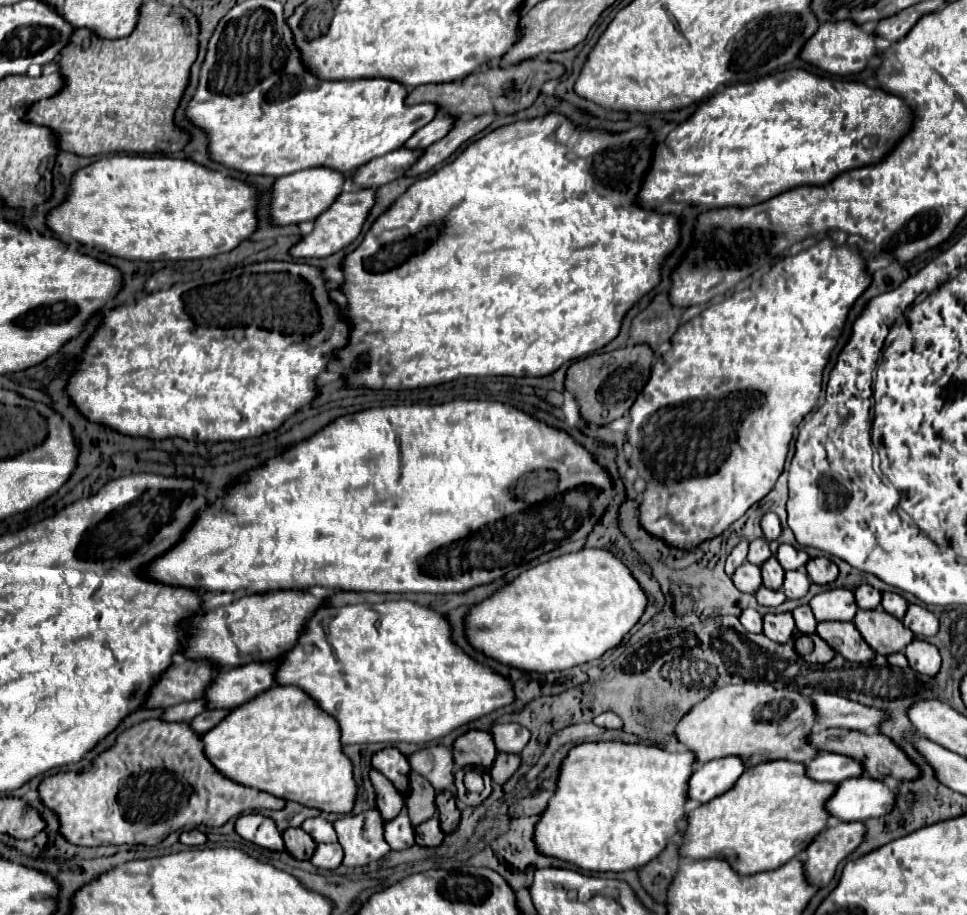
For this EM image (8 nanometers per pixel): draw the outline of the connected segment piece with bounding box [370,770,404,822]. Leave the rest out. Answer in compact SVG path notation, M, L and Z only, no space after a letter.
M378 770L370 772L370 780L376 788L376 804L382 820L388 822L396 818L404 810L404 796L400 794L400 790L396 790L396 786L392 786L392 782L388 782L388 778L384 778Z

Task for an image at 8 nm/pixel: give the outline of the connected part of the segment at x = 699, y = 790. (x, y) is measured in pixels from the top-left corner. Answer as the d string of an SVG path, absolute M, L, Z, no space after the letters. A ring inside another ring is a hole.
M736 756L706 762L698 766L696 772L692 774L688 782L688 796L704 804L730 790L740 778L740 774L744 774L744 770L746 770L744 758Z

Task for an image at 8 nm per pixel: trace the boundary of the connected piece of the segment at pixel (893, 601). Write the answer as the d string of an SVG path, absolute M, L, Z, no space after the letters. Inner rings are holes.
M884 592L882 594L882 608L888 614L896 616L898 620L902 620L904 614L906 614L906 610L908 610L908 602L900 594L896 594L896 592Z

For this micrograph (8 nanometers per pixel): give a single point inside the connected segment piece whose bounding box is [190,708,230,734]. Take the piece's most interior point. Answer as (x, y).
(207, 720)

